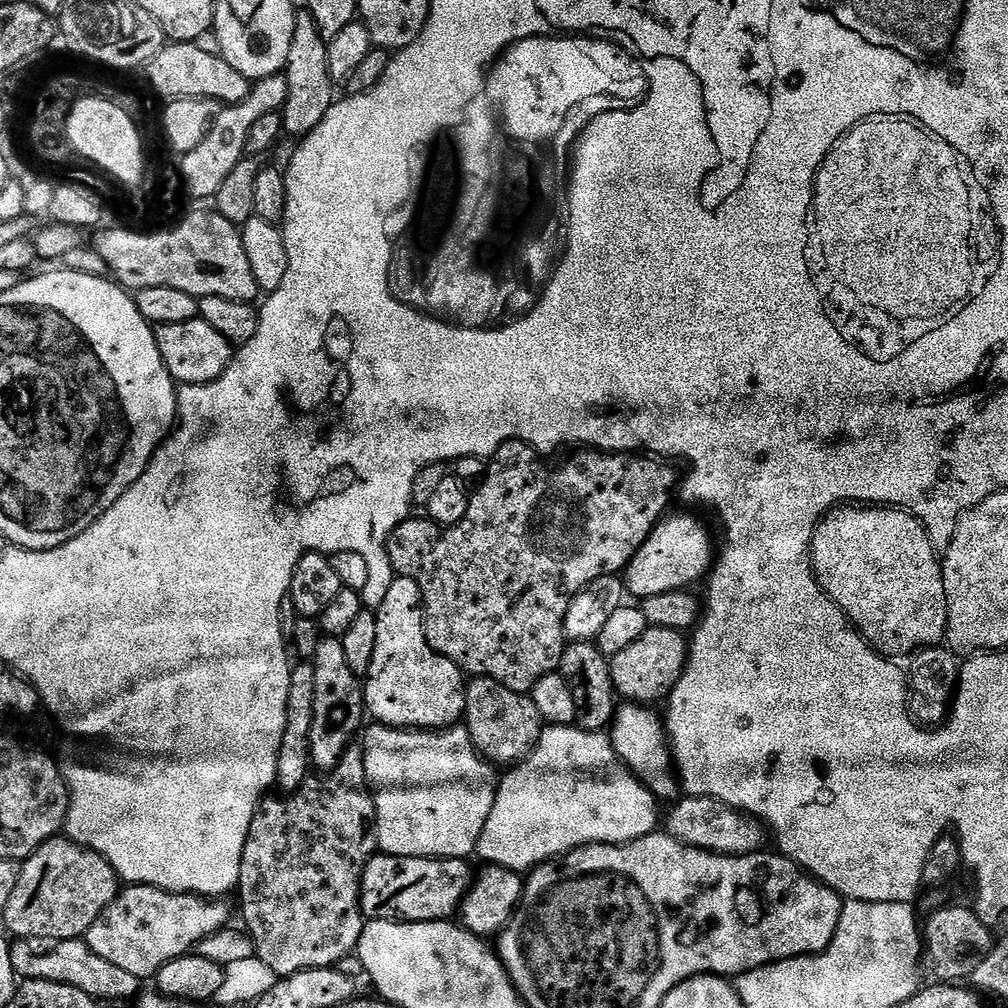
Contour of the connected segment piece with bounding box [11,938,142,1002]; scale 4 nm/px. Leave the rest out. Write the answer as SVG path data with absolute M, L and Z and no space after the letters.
M15 939L12 943L11 956L15 962L17 977L27 980L58 982L82 990L92 999L103 1000L133 999L141 989L141 981L134 974L119 969L90 950L87 941L52 940L46 944L34 945L29 940Z

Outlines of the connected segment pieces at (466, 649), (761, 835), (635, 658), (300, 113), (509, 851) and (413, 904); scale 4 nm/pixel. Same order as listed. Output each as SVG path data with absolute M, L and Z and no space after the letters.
M509 440L487 461L486 475L479 481L477 492L473 491L468 498L468 509L466 518L462 518L460 524L455 524L452 528L442 528L435 524L433 520L421 518L409 518L404 520L388 536L388 562L392 566L392 571L396 576L405 576L414 582L422 590L424 599L424 629L426 630L426 642L439 656L450 658L460 667L461 672L472 678L483 678L493 680L506 690L515 692L531 693L534 685L546 674L557 671L562 662L562 654L566 647L566 637L564 635L564 619L566 610L570 610L570 602L573 597L579 595L584 588L590 586L595 579L604 575L617 575L623 573L634 554L650 538L650 534L656 529L657 524L665 519L669 511L668 503L672 500L672 492L678 488L678 472L671 463L661 462L656 458L643 460L640 454L605 454L599 450L580 450L577 456L569 458L565 464L560 464L557 468L547 468L543 464L536 449L529 444L524 444L520 440Z
M685 795L669 808L672 809L668 812L666 831L669 836L673 836L683 844L707 852L716 852L720 856L745 856L765 851L767 844L764 843L769 843L770 833L765 825L754 816L747 816L737 808L726 806L721 800L709 796Z
M648 627L646 634L638 638L622 654L611 657L613 690L621 701L641 706L655 705L655 700L667 701L674 686L682 678L688 665L689 641L678 630Z
M306 10L297 11L294 38L290 38L288 64L282 74L288 79L288 93L282 109L284 132L296 136L295 138L303 138L315 130L322 118L326 118L334 103L334 81L328 62L328 41L322 38L322 34L318 34L314 18L310 18Z
M569 726L567 728L545 727L540 734L540 741L536 743L535 750L526 759L505 772L508 773L505 776L503 773L499 777L496 786L494 810L490 810L490 818L486 818L486 826L476 843L475 855L477 857L481 856L485 865L497 864L498 866L506 866L512 872L524 874L533 868L537 868L540 864L547 864L550 860L562 858L567 852L572 852L575 848L581 848L587 844L629 844L632 840L641 840L643 836L648 836L651 832L657 831L656 807L658 807L658 801L655 794L629 768L624 766L620 756L614 750L611 739L603 731L588 732L577 726Z
M377 854L360 879L360 913L365 921L394 920L421 924L435 920L451 921L459 913L464 895L472 888L474 868L459 856L390 856Z

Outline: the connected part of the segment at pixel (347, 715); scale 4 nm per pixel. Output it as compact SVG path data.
M340 638L321 639L310 662L314 666L314 726L310 730L310 764L313 769L320 768L316 770L335 770L344 757L344 751L353 747L355 740L352 739L356 735L357 739L365 727L364 685L361 677L350 670Z

